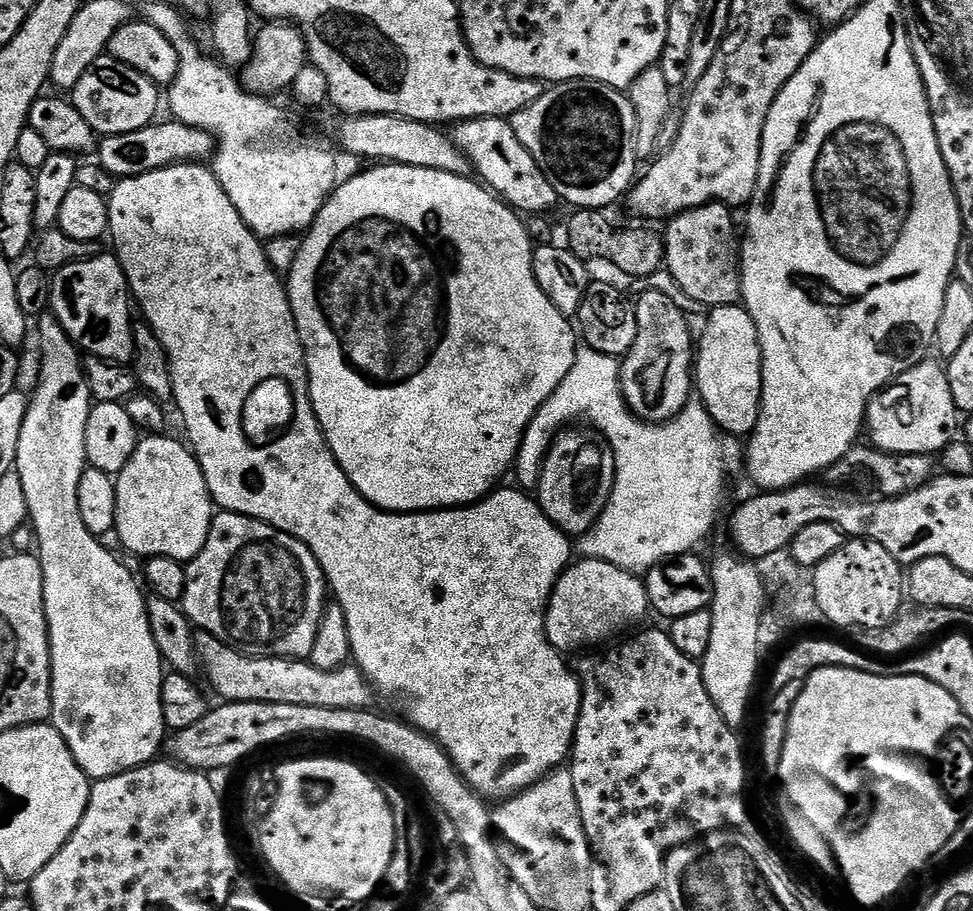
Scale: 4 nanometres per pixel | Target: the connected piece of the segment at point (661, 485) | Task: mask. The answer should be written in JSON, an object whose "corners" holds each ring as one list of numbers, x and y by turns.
{"corners":[[584,346,581,347,579,351,577,351,576,357,574,358,574,366,570,370,570,374,566,374,566,378,560,383,560,385,558,386,558,390,554,390,554,394,550,394,550,398,548,399,548,401,545,402,544,405,536,411,536,413,534,414,534,418,530,422,530,426,527,430,524,431,524,437,522,438,522,442,520,443,520,449,518,450,518,454,516,455,514,473,516,472,516,476,520,480,532,480,532,482,539,481,540,469,544,466,544,457,548,455,548,449,551,447,552,441,557,435,557,433,559,433,561,429,563,429,565,426,571,425,568,424,571,422,571,420,589,420,589,422,593,424,589,425,591,425,591,427,595,429,595,431,599,433,601,437,603,437,607,444,612,447,612,453,614,454,614,462,616,463,616,481,614,482,614,486,612,487,612,500,614,501,614,503,611,505,610,510,605,511,602,517,602,529,604,528,604,548,596,548,593,550,593,552,590,552,591,559,605,560,606,562,610,562,614,566,618,566,622,570,626,570,627,572,633,574,644,574,647,573,648,569,654,567,655,564,657,564,658,562,662,562,666,558,670,558,671,556,681,556,684,552,693,551,693,549,697,547,695,544,698,543,699,540,702,539,703,536,711,530,712,523,714,523,716,520,716,511,718,511,720,508,720,499,722,499,724,496,724,444,722,441,720,441,720,439,722,439,722,436,717,429,716,423,712,421,712,416,708,413,708,411,706,410,706,406,703,404,703,402,701,402,699,398,689,399,688,405,676,415,676,419,667,420,665,424,649,424,643,420,639,420,639,418,637,418,637,416,628,409,628,403,624,401,624,395,622,394,622,390,620,389,620,366,621,361,617,359,617,357,607,356,606,354,602,354,601,352,599,352,598,350,594,350,593,348]]}

